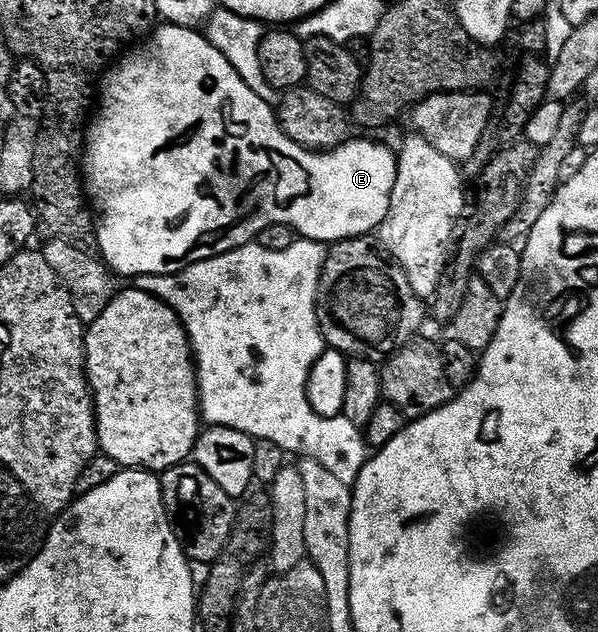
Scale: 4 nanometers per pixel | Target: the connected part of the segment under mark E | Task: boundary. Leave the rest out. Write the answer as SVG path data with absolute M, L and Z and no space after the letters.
M160 25L155 28L154 34L151 37L145 38L139 45L133 46L119 61L113 62L107 68L106 74L102 79L102 90L98 95L98 111L100 107L100 117L104 123L100 123L96 127L96 132L89 134L86 139L86 191L89 196L96 195L96 203L94 199L94 239L95 242L100 242L99 254L102 256L103 262L107 263L109 268L117 276L129 275L135 277L137 275L175 275L177 271L183 271L184 268L194 265L198 261L206 261L215 255L221 255L227 251L233 251L239 247L244 247L246 244L253 242L258 233L262 233L262 229L266 229L266 225L274 225L275 223L288 223L296 230L297 236L310 239L314 243L322 243L331 245L340 242L341 239L358 239L368 237L373 234L383 223L388 215L388 202L392 199L392 190L394 189L394 181L396 180L396 164L398 155L395 150L392 151L384 143L375 143L375 138L364 137L368 139L349 138L348 142L340 147L325 149L323 151L308 151L302 145L298 145L294 141L290 141L290 137L286 137L286 133L280 127L280 120L277 112L248 84L249 80L245 76L240 75L232 66L230 61L226 61L226 57L220 52L216 46L208 40L199 30L190 28L182 28L171 25Z

